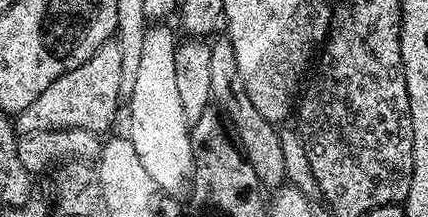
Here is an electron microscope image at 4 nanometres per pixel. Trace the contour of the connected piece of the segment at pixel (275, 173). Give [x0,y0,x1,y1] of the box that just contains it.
[210,36,285,186]

